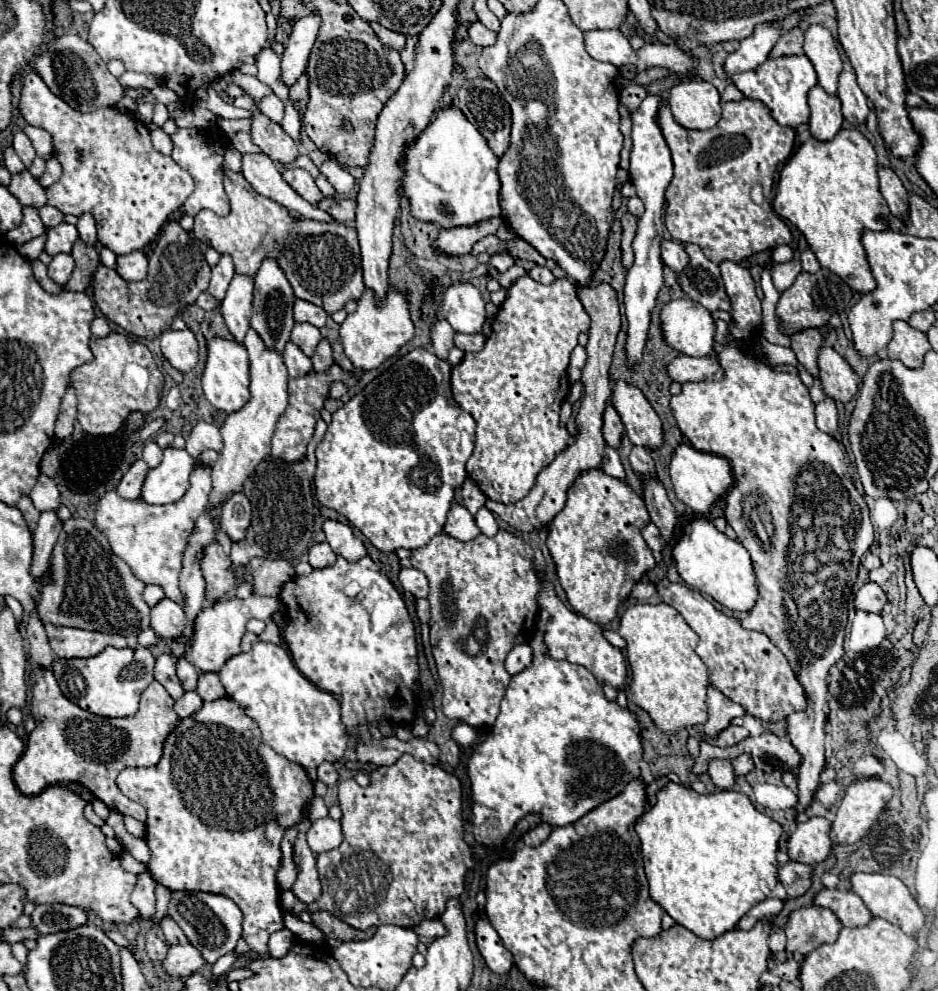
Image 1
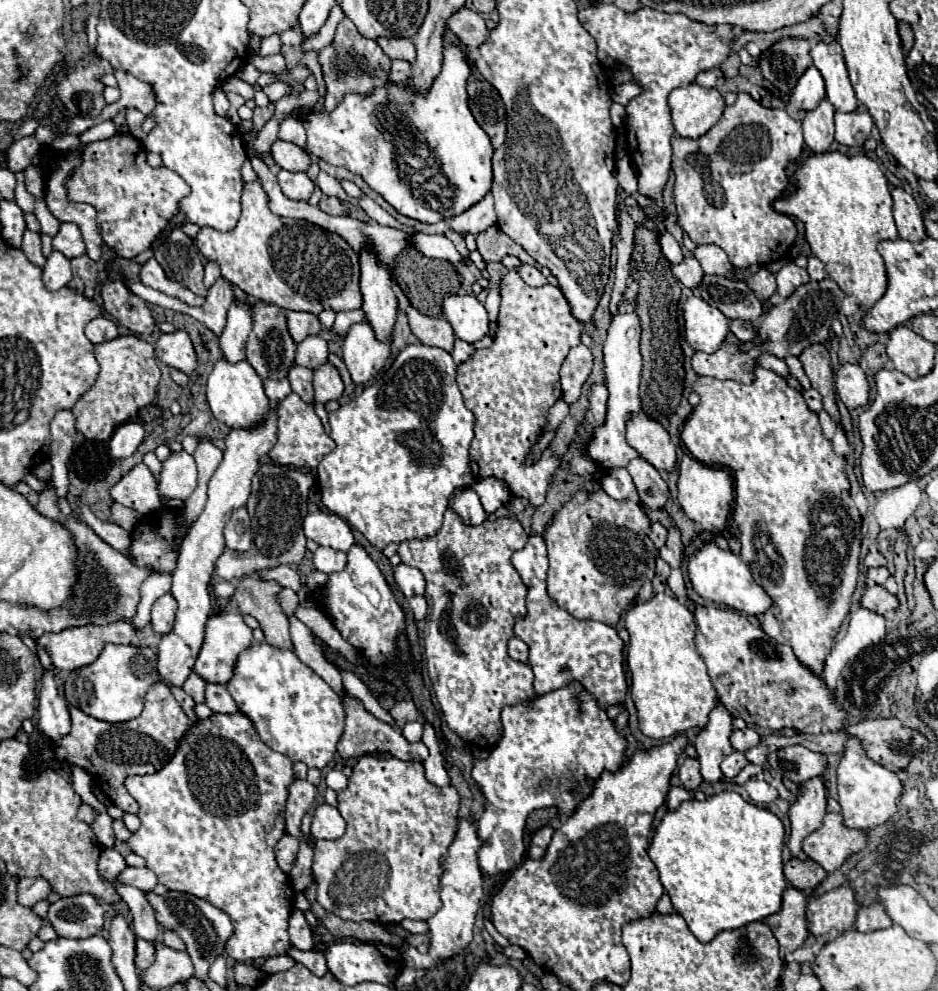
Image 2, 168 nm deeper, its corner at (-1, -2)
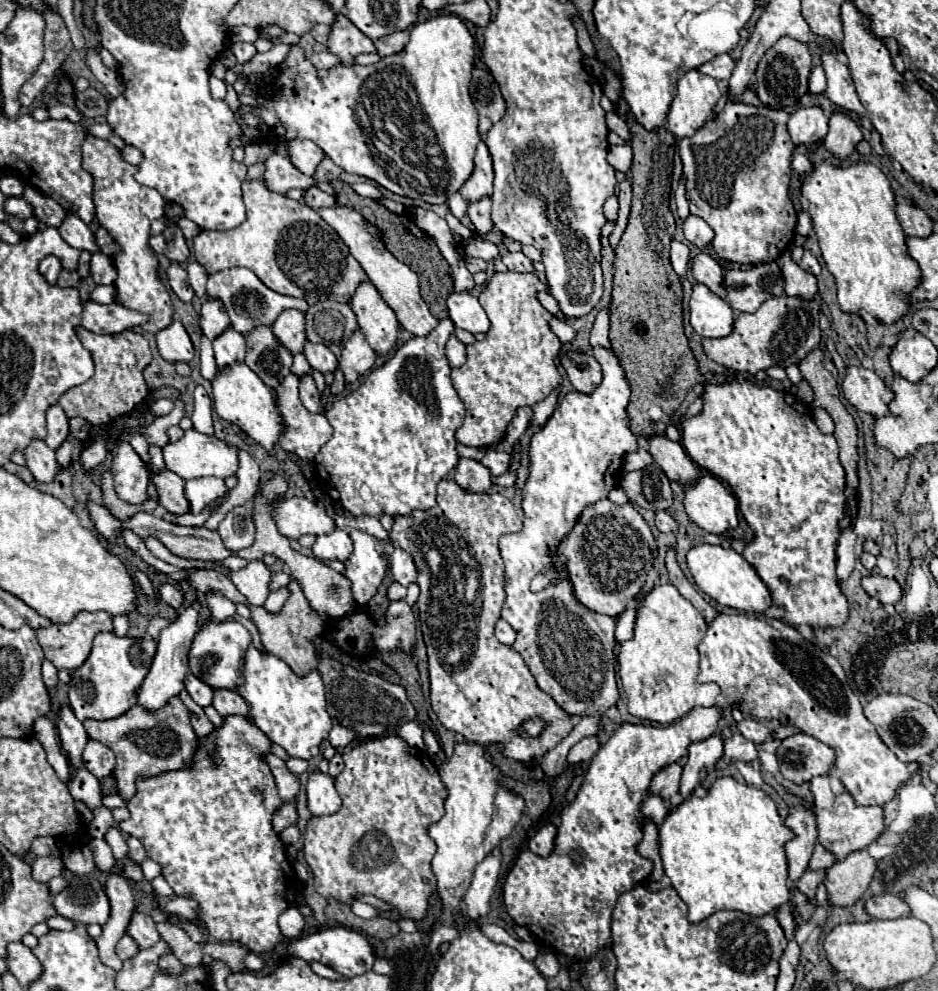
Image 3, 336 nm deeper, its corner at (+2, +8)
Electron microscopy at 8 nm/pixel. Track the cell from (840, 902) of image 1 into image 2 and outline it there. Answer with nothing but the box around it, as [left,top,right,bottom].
[856,902,894,932]

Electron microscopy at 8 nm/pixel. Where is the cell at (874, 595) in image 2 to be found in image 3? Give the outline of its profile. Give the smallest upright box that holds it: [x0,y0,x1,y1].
[861,574,901,604]

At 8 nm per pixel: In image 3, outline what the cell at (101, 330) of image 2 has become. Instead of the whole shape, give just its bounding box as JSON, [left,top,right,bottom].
[81,302,149,334]

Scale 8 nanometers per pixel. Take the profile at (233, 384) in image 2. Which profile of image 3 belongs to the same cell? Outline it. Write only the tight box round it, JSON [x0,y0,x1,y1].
[211,362,283,450]

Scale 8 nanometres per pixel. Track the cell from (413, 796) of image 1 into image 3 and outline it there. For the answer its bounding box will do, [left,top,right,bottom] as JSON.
[303,736,447,918]

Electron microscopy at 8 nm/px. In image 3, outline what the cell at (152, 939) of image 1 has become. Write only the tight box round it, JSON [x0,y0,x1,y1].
[117,934,139,960]

